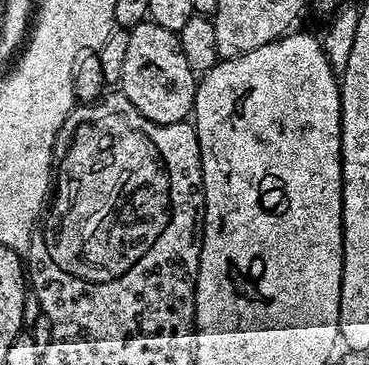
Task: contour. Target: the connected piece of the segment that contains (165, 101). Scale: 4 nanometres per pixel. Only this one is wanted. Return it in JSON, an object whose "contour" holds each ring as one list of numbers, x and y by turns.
{"contour":[[147,21,129,28,130,36,128,37,128,50,124,56,124,69,122,70,122,82,120,84,121,94,128,97,128,101,132,101,132,105,136,108,140,114,144,117,148,117,151,123,180,123,183,122,194,110,194,92,196,90,196,72,190,68,188,61,184,61,184,53,180,49,180,41,177,34,168,29,164,29,160,24,153,21]]}

